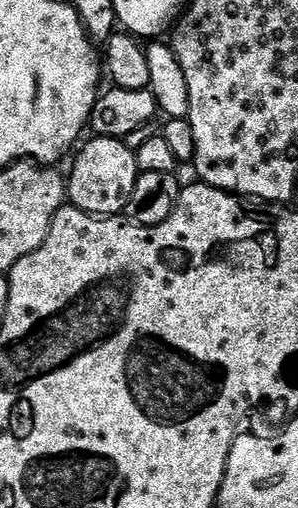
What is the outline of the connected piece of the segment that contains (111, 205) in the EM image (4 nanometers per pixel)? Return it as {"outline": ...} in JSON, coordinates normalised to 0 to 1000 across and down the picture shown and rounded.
{"outline":[[[309,268],[302,276],[279,295],[268,291],[248,303],[252,319],[238,325],[238,348],[232,341],[225,356],[235,402],[258,406],[272,415],[309,419],[319,427],[409,421],[446,384],[446,368],[473,339],[453,297],[436,295],[419,278],[393,270]]]}

